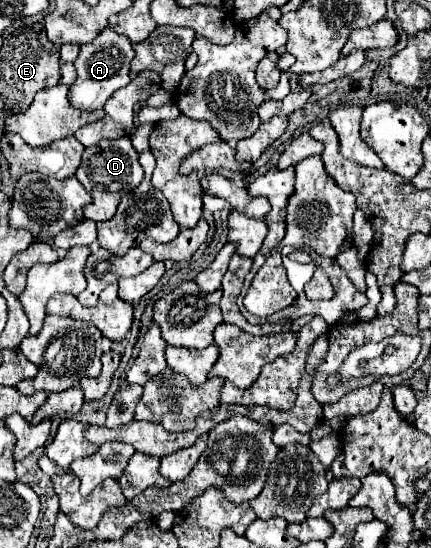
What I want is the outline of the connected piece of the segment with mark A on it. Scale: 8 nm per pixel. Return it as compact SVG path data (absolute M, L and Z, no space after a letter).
M105 28L91 44L85 44L75 58L75 68L77 68L77 80L69 88L69 100L75 108L79 110L99 110L105 106L105 102L123 86L131 82L129 78L129 62L133 60L135 52L131 48L131 42L113 32L111 28Z

